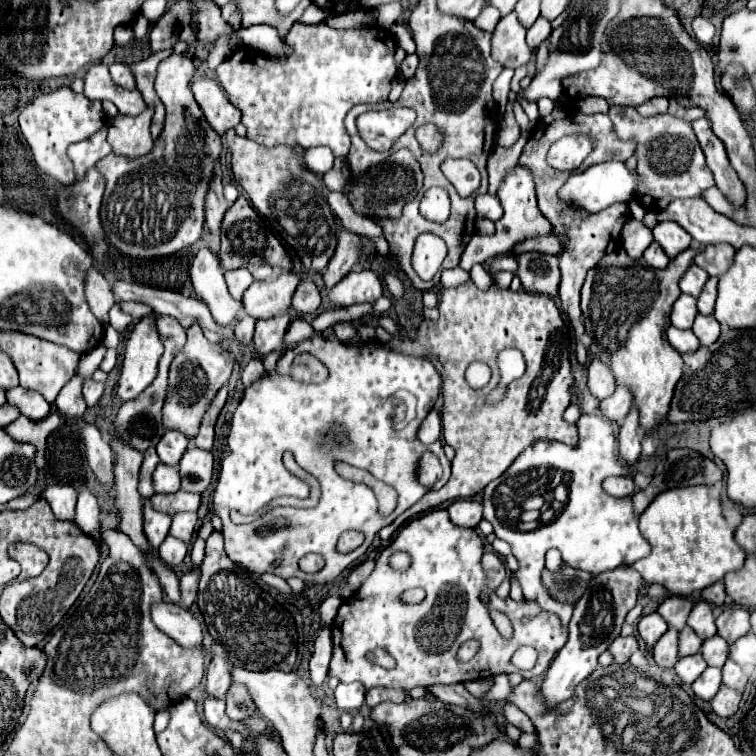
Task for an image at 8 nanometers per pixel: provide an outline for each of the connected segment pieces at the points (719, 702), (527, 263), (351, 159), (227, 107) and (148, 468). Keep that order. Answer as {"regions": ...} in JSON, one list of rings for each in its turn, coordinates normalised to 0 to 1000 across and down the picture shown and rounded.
{"regions":[[[[952,909],[952,914],[947,917],[947,922],[939,927],[942,938],[950,948],[968,948],[976,940],[981,917],[974,911],[963,911],[963,909]]],[[[690,335],[685,340],[685,351],[688,351],[685,366],[698,388],[720,388],[728,393],[738,390],[738,377],[741,377],[738,340]]],[[[471,139],[471,142],[466,142],[466,147],[460,147],[460,152],[455,157],[458,173],[466,184],[466,194],[463,194],[463,202],[458,205],[458,210],[460,210],[460,218],[466,221],[466,231],[471,231],[471,234],[476,234],[474,229],[481,229],[487,221],[500,218],[513,208],[513,202],[497,202],[492,197],[487,197],[487,192],[476,184],[474,173],[471,173],[471,155],[484,148],[484,144],[484,140]]],[[[278,102],[257,104],[254,123],[257,123],[257,131],[265,139],[275,165],[286,176],[296,179],[302,171],[307,171],[317,163],[317,144],[312,144],[302,134],[296,118],[291,115],[291,110],[286,104],[278,104]]],[[[196,591],[196,597],[190,597],[190,610],[188,610],[188,618],[185,618],[185,655],[190,660],[198,660],[204,655],[204,647],[201,647],[201,626],[209,615],[209,602],[206,602],[206,594],[204,591]]]]}

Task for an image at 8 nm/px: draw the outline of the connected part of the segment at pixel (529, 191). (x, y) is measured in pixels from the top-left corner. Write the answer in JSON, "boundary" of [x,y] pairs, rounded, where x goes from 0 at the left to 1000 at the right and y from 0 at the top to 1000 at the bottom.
{"boundary":[[[683,218],[664,237],[661,250],[659,250],[659,261],[661,261],[661,269],[664,269],[664,276],[667,276],[667,287],[653,295],[656,298],[653,311],[646,311],[646,313],[627,311],[622,316],[622,321],[616,324],[616,329],[608,337],[608,348],[606,348],[614,358],[622,358],[624,351],[630,351],[630,348],[638,351],[646,343],[653,343],[653,340],[664,340],[669,335],[677,335],[677,327],[683,321],[690,321],[693,316],[704,316],[704,313],[712,313],[712,311],[735,311],[735,306],[730,306],[730,298],[725,295],[725,290],[712,276],[706,237],[704,237],[704,229],[696,221]]]}

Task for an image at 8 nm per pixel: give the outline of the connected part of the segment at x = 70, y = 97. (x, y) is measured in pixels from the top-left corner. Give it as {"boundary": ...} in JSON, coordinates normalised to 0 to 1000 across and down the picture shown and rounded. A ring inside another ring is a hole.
{"boundary":[[[77,115],[74,120],[58,123],[48,128],[42,136],[37,136],[29,144],[24,160],[26,160],[26,173],[40,192],[50,224],[69,231],[82,245],[93,245],[101,239],[101,234],[87,197],[90,192],[111,187],[127,173],[132,173],[138,168],[138,147],[132,134],[114,131],[108,123],[98,123],[93,115]]]}

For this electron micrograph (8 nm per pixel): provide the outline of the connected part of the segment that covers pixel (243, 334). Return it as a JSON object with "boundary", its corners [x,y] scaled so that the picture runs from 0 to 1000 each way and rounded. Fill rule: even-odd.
{"boundary":[[[323,417],[323,419],[312,427],[312,446],[315,446],[315,451],[317,451],[317,456],[320,456],[320,459],[333,454],[336,427],[339,427],[339,422],[333,422],[331,417]]]}

